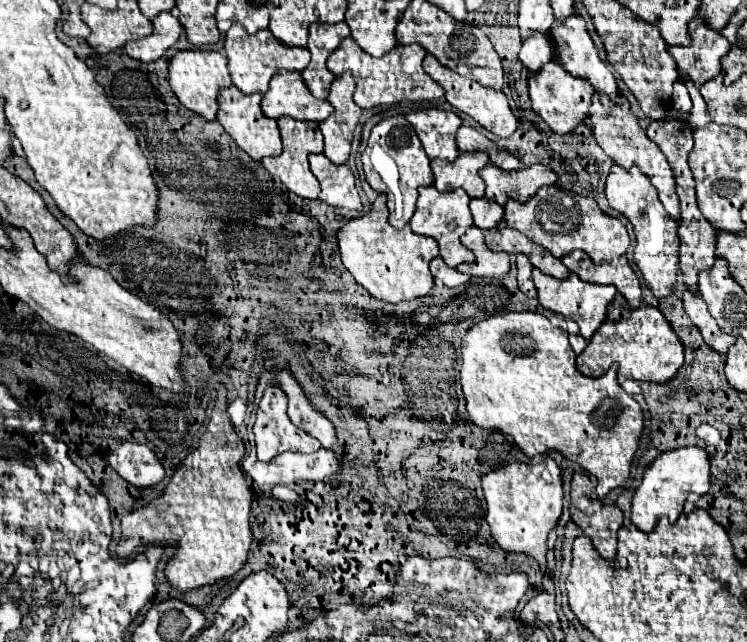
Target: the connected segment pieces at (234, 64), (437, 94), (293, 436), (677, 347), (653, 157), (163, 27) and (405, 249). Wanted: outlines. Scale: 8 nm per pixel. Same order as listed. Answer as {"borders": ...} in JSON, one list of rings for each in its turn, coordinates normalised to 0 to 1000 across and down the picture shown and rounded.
{"borders":[[[[311,37],[300,59],[300,78],[305,87],[305,109],[313,134],[319,134],[327,146],[359,140],[361,121],[375,109],[407,109],[415,97],[415,78],[404,72],[383,72],[378,69],[361,47],[345,47],[343,53],[332,53],[327,40]]],[[[461,59],[458,69],[442,84],[436,103],[447,118],[452,118],[463,109],[471,109],[471,115],[477,121],[474,159],[482,168],[503,168],[503,165],[525,165],[525,162],[535,162],[535,159],[589,156],[594,150],[594,137],[568,112],[568,106],[565,106],[568,87],[570,87],[570,78],[565,72],[533,69],[511,90],[498,90],[474,65],[474,59]]],[[[359,598],[356,611],[345,629],[343,639],[343,657],[340,657],[340,682],[343,682],[343,701],[345,701],[345,717],[364,717],[369,707],[388,701],[388,704],[407,704],[407,707],[418,707],[428,699],[428,688],[423,682],[418,682],[415,676],[410,676],[404,667],[394,664],[386,648],[383,648],[383,626],[386,617],[383,611],[369,601],[369,598]]],[[[825,458],[814,477],[814,495],[803,514],[793,523],[784,545],[774,555],[771,573],[784,586],[806,586],[819,567],[827,567],[827,595],[857,592],[857,595],[894,595],[902,589],[908,573],[916,567],[916,539],[905,523],[892,492],[859,470],[854,483],[843,483],[833,458]]],[[[795,143],[793,150],[793,165],[790,165],[790,184],[793,184],[793,206],[798,221],[806,227],[806,234],[830,259],[843,262],[846,255],[854,255],[857,265],[876,283],[884,315],[892,321],[892,330],[908,343],[908,305],[902,302],[902,274],[900,265],[894,259],[894,249],[889,246],[886,234],[865,212],[865,206],[859,202],[854,181],[846,171],[833,168],[830,162],[822,162],[817,168],[817,174],[811,174],[811,168],[803,159],[803,146]]],[[[217,19],[212,22],[206,31],[206,50],[198,59],[182,62],[182,65],[171,65],[166,72],[169,84],[190,93],[190,97],[206,97],[212,93],[225,75],[230,75],[236,69],[236,62],[244,53],[244,37],[238,28],[233,28],[228,19]]],[[[509,302],[490,336],[469,340],[452,361],[455,399],[474,436],[501,464],[533,474],[570,461],[581,445],[576,405],[586,399],[586,377],[576,368],[560,368],[549,355],[530,358],[519,346],[517,305]]]]}

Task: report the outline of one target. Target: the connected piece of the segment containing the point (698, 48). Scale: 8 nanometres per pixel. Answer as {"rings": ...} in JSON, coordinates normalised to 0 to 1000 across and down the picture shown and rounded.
{"rings":[[[940,28],[924,34],[924,56],[924,72],[902,72],[894,78],[908,100],[910,118],[918,112],[934,134],[940,134],[945,125],[964,115],[964,90],[977,78],[977,65]]]}

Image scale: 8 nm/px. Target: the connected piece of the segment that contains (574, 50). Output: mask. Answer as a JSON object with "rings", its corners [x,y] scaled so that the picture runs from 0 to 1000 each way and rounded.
{"rings":[[[763,22],[760,28],[755,31],[742,31],[739,44],[736,44],[736,56],[742,62],[742,78],[747,81],[750,87],[750,97],[752,103],[768,115],[768,118],[779,118],[784,125],[793,128],[793,134],[798,140],[806,140],[806,146],[811,146],[811,159],[825,159],[825,150],[827,150],[827,134],[825,134],[825,121],[822,115],[817,112],[817,103],[803,90],[803,81],[784,44],[784,31],[776,25],[776,22]]]}

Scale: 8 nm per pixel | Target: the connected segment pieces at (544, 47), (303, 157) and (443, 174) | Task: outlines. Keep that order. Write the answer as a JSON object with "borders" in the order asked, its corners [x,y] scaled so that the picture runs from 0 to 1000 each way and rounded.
{"borders":[[[[715,50],[712,56],[707,56],[699,65],[699,78],[696,78],[693,90],[701,100],[701,106],[715,109],[715,112],[723,109],[723,103],[739,90],[739,72],[736,72],[734,53],[731,50]]],[[[372,184],[372,199],[380,224],[380,237],[375,243],[361,243],[351,249],[351,259],[375,283],[391,296],[394,302],[404,308],[426,308],[426,280],[420,277],[415,259],[412,259],[412,240],[431,237],[431,206],[423,190],[412,187],[394,187],[394,184]]],[[[618,237],[610,249],[578,249],[581,290],[589,299],[600,299],[608,293],[621,293],[629,308],[648,305],[648,283],[640,271],[645,259],[653,255],[651,237]]]]}

